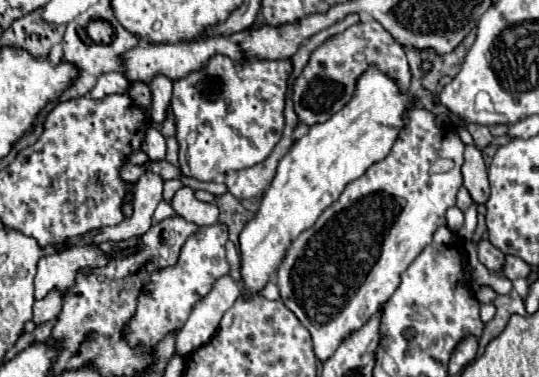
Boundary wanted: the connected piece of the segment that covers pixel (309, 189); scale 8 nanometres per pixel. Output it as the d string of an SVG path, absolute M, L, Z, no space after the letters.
M370 66L356 84L356 94L354 98L340 110L336 112L328 122L324 124L316 124L308 130L306 136L302 136L296 144L292 144L292 148L288 150L288 154L280 160L278 170L274 180L270 182L268 190L262 196L262 202L254 214L254 218L244 226L244 230L240 232L240 272L242 272L242 294L244 296L256 296L260 294L260 290L274 278L274 274L278 272L290 244L310 226L316 224L318 216L338 200L338 196L342 194L342 190L356 178L360 178L372 164L376 164L378 160L384 160L400 132L400 128L404 126L402 120L402 112L406 110L408 102L406 102L406 94L398 92L398 86L394 84L394 80L390 80L386 74L382 74L380 70L376 70L374 66Z

